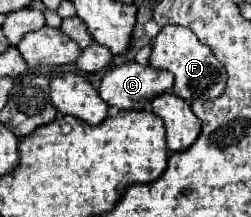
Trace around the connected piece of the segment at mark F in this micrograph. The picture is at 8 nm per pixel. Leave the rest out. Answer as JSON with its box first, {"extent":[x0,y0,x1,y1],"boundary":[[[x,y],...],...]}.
{"extent":[150,26,228,102],"boundary":[[[164,26],[160,30],[160,34],[152,40],[150,66],[170,70],[174,74],[172,92],[188,102],[196,98],[204,98],[204,100],[218,98],[224,92],[228,78],[224,66],[214,58],[212,50],[206,44],[202,44],[190,28],[184,26]]]}

